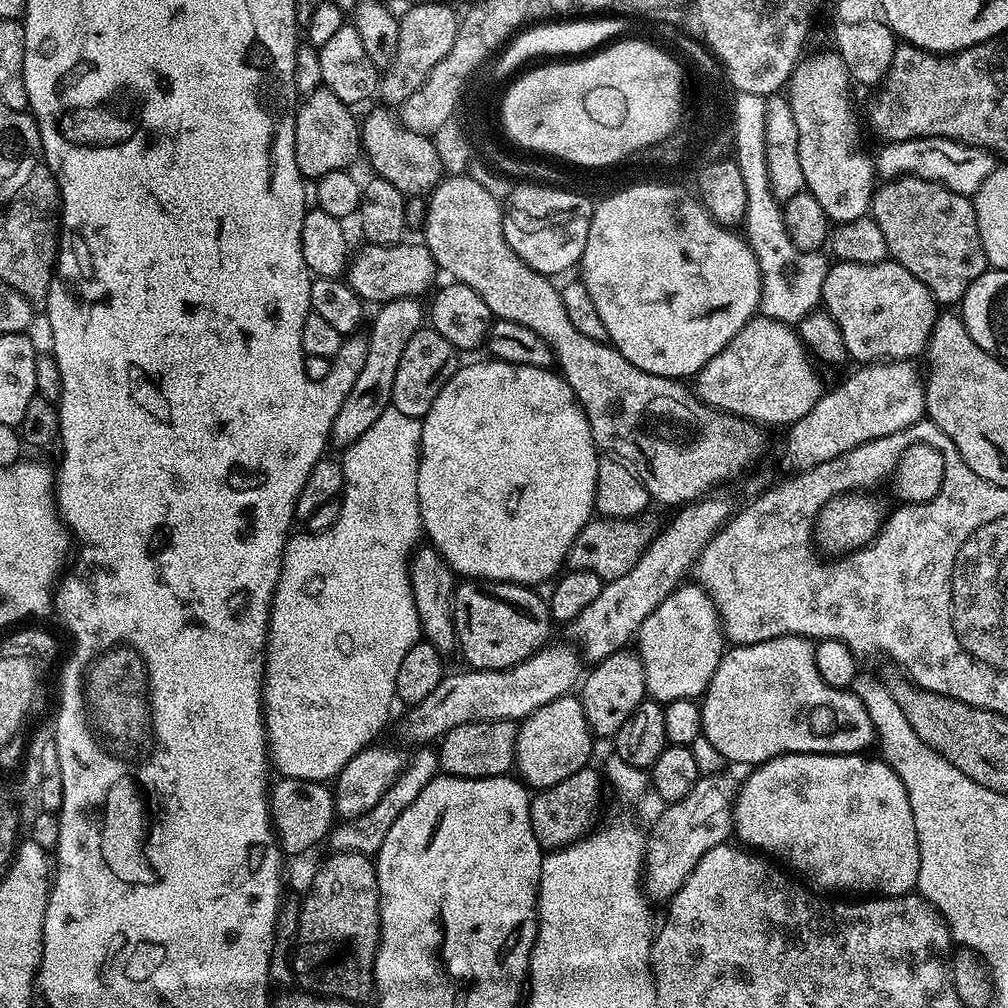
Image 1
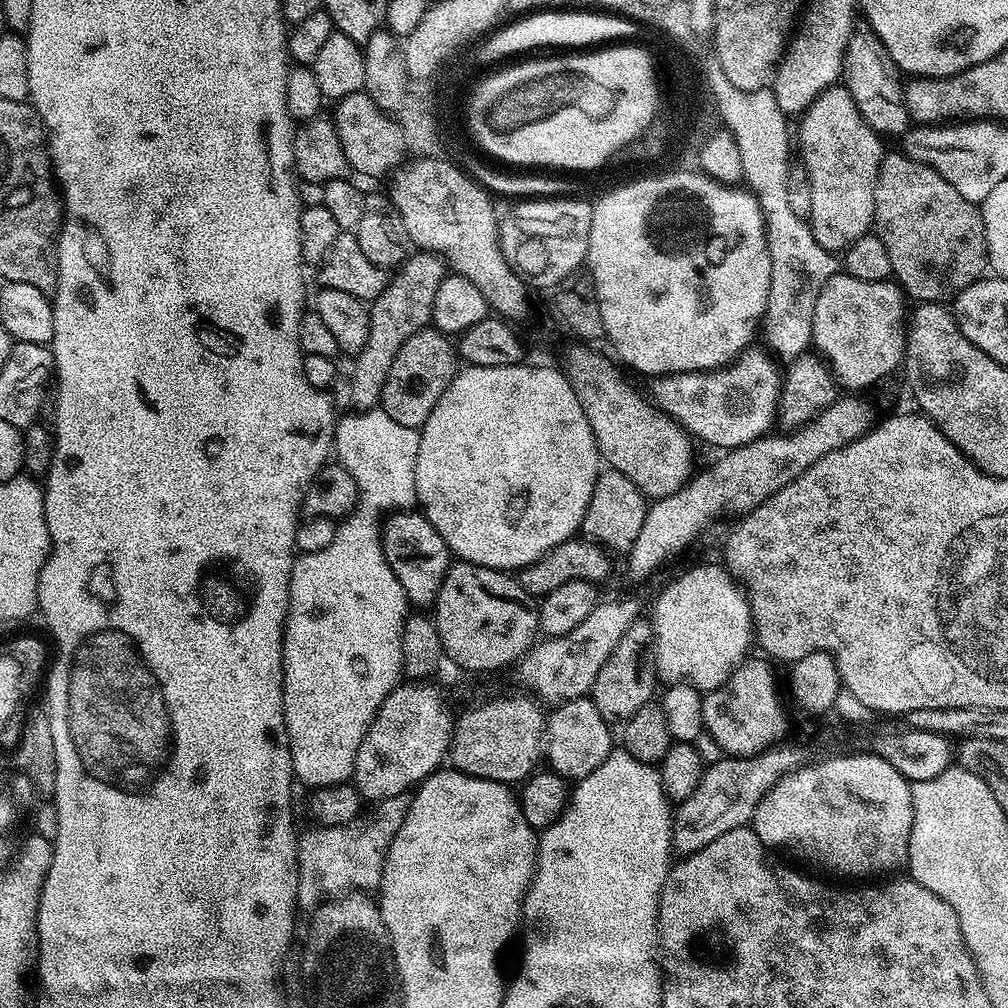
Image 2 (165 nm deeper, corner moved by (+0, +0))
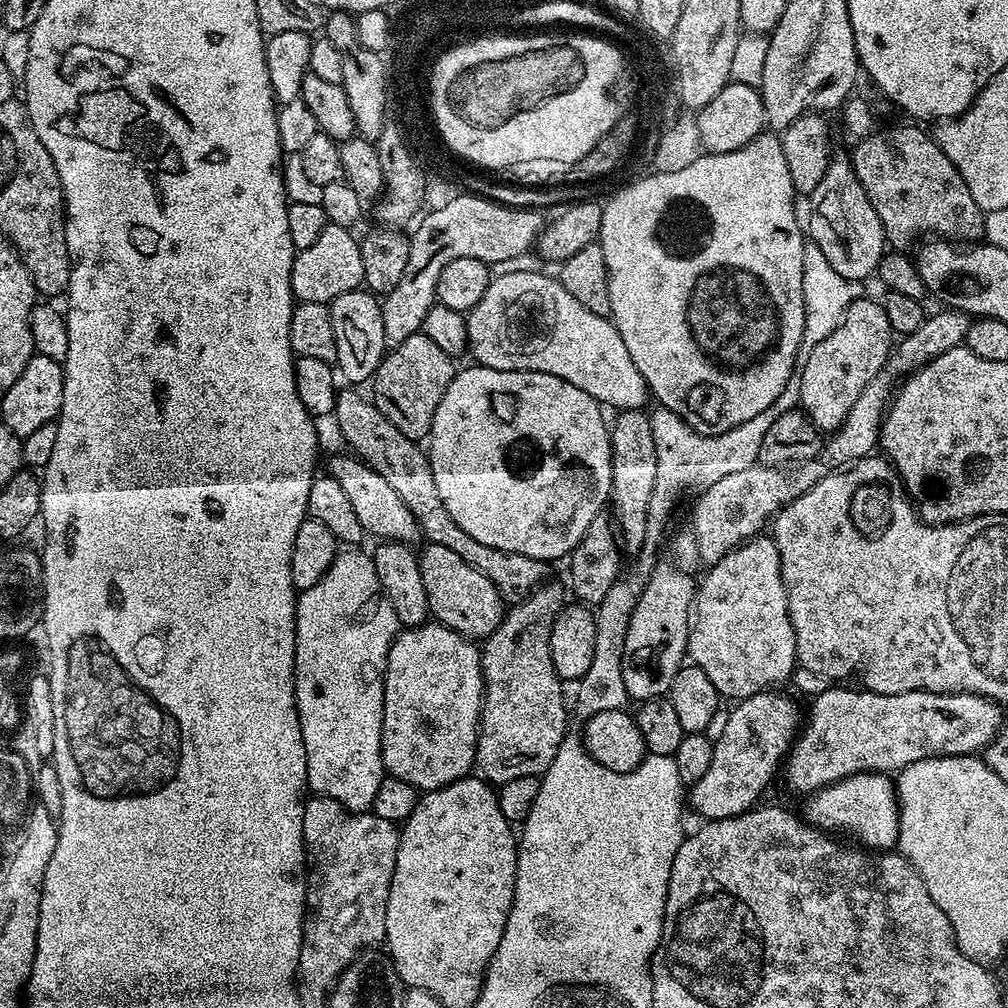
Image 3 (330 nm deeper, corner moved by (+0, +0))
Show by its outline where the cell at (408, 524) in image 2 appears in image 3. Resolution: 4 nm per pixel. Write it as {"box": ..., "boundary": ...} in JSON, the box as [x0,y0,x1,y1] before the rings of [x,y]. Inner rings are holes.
{"box":[326,455,421,545],"boundary":[[[355,455],[336,456],[326,468],[327,475],[332,476],[342,486],[342,491],[347,494],[349,501],[354,505],[354,514],[358,514],[358,522],[362,522],[365,533],[369,537],[380,536],[381,541],[397,540],[403,544],[415,545],[421,539],[420,527],[410,512],[410,506],[402,502],[402,497],[396,493],[371,466]]]}

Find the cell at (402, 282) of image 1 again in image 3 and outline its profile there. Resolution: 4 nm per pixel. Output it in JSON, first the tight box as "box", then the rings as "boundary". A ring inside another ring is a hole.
{"box":[292,223,364,304],"boundary":[[[329,223],[318,234],[318,239],[311,246],[299,249],[292,263],[292,294],[299,303],[318,302],[319,304],[331,304],[338,294],[355,292],[364,284],[364,271],[362,270],[362,250],[360,240],[352,237],[353,233],[347,228]]]}

